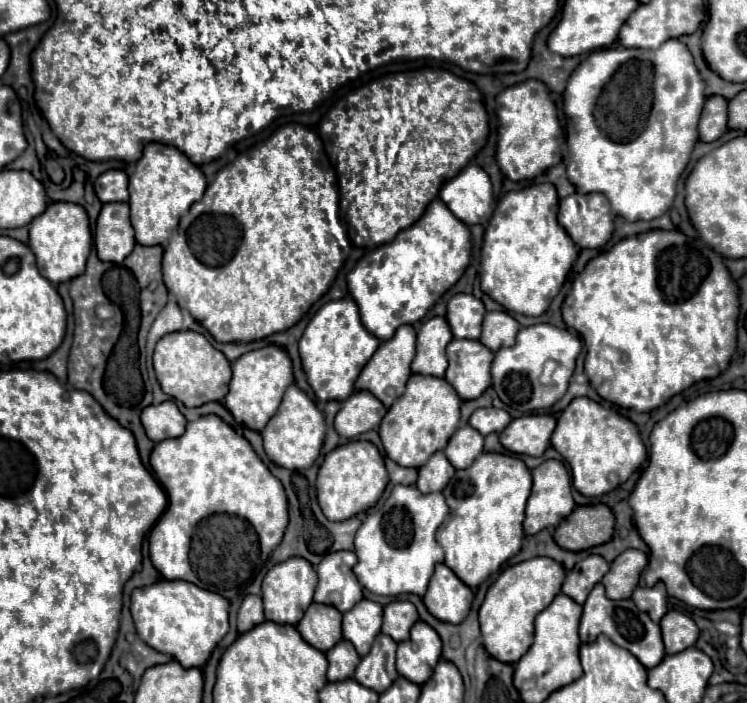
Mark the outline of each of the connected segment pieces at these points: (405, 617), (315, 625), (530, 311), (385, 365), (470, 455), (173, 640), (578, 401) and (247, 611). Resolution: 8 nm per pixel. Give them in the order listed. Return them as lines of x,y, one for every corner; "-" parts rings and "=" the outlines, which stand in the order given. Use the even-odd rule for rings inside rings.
398,600
384,608
382,634
390,636
394,642
404,642
410,638
410,628
418,622
418,612
412,602
=
310,604
296,628
310,646
328,652
338,640
342,640
342,614
324,604
=
532,184
518,192
508,192
496,206
494,216
484,234
482,244
482,292
492,300
502,304
508,312
518,312
524,316
540,316
550,306
552,298
560,292
576,256
578,246
566,236
564,228
556,220
558,214
558,194
552,184
=
404,324
402,328
398,328
394,338
390,338
378,346
378,352
374,352
374,356
370,358
366,368
360,372
360,376
354,384
354,390
356,392
366,390
366,392
374,394
386,408
390,408
392,402
404,394
404,386
412,374
410,364
412,364
414,356
416,356
416,330
414,330
414,326
=
462,426
450,438
444,454
456,470
468,468
484,452
484,436
470,426
=
160,580
156,584
152,584
152,586
136,588
132,592
130,610
132,610
132,618
134,618
134,624
136,624
138,636
150,648
154,648
156,652
168,654
174,660
178,660
182,664
182,668
202,668
208,662
208,658
210,658
212,650
216,648
216,644
228,632
228,600
218,596
218,594
214,594
214,592
202,590
196,584
184,582
184,580
174,580
174,582
=
586,396
574,398
560,414
552,434
552,446
568,462
572,484
584,496
602,496
612,492
646,460
646,446
636,424
=
246,596
240,610
238,610
238,632
244,634
248,630
252,630
254,626
262,624
264,618
264,610
262,610
262,598
260,596

